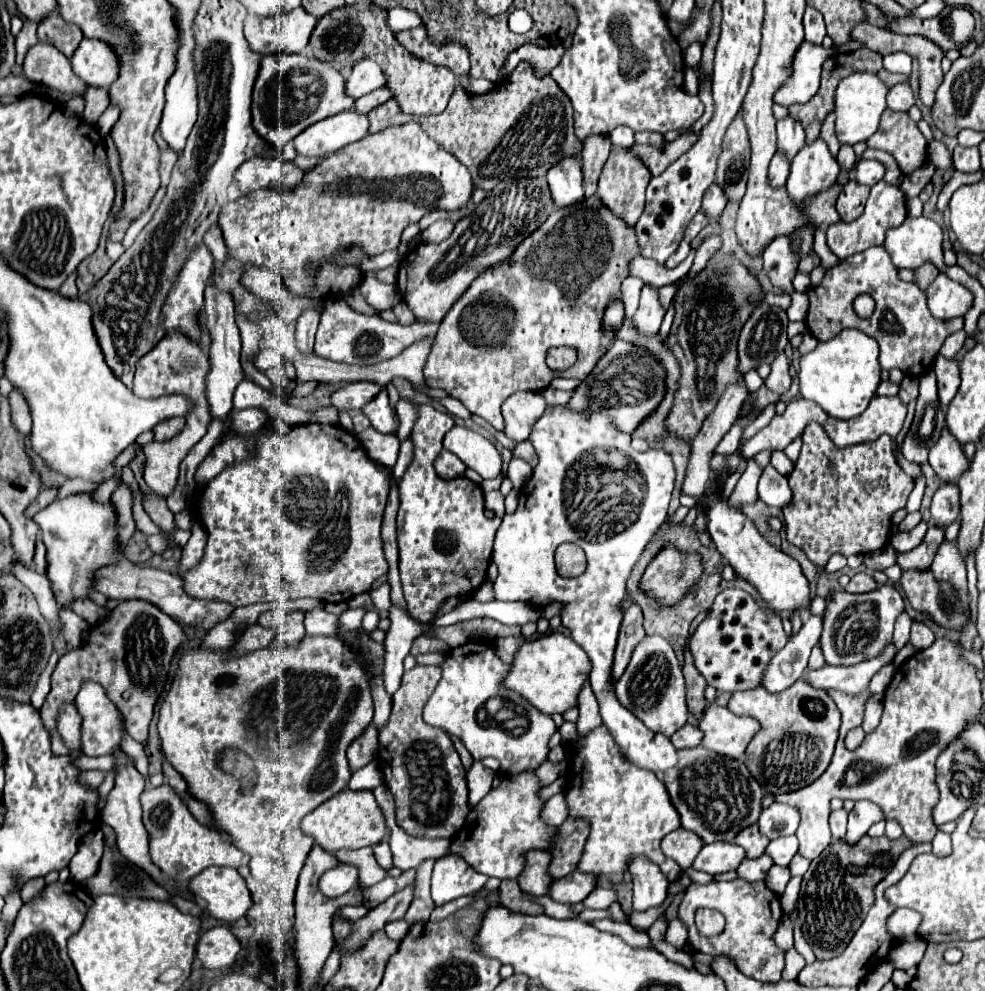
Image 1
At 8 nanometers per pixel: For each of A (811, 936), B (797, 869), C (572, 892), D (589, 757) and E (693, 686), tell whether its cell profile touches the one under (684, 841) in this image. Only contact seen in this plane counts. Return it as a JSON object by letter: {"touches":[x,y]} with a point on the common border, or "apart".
{"A":"apart","B":"apart","C":"apart","D":{"touches":[664,853]},"E":"apart"}

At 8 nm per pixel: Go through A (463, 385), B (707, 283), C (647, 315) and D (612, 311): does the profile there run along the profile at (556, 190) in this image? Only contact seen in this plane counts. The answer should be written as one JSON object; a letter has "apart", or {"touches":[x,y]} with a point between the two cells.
{"A":{"touches":[570,206]},"B":"apart","C":"apart","D":"apart"}

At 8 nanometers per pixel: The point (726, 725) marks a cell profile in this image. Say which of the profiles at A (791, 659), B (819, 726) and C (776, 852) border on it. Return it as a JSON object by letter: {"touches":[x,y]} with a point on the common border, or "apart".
{"A":"apart","B":{"touches":[749,717]},"C":"apart"}

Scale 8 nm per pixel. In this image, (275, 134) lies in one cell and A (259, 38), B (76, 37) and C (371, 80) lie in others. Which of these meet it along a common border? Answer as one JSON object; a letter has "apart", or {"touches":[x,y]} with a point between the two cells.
{"A":{"touches":[286,53]},"B":"apart","C":{"touches":[345,92]}}

